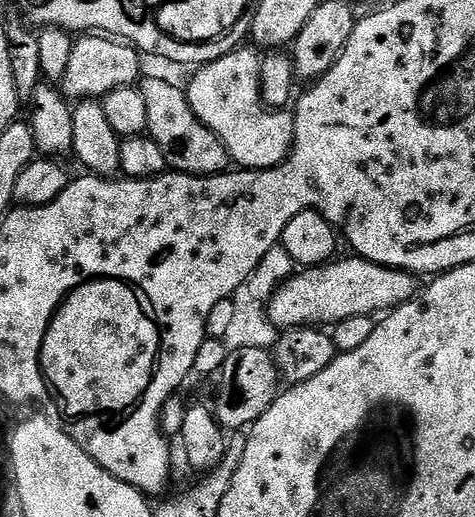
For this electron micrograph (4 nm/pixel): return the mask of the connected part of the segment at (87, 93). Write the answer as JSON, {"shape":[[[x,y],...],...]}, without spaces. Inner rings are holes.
{"shape":[[[84,35],[73,44],[70,63],[62,82],[65,97],[79,103],[89,99],[103,99],[106,94],[123,85],[135,86],[141,80],[141,54],[133,45],[107,35]]]}

